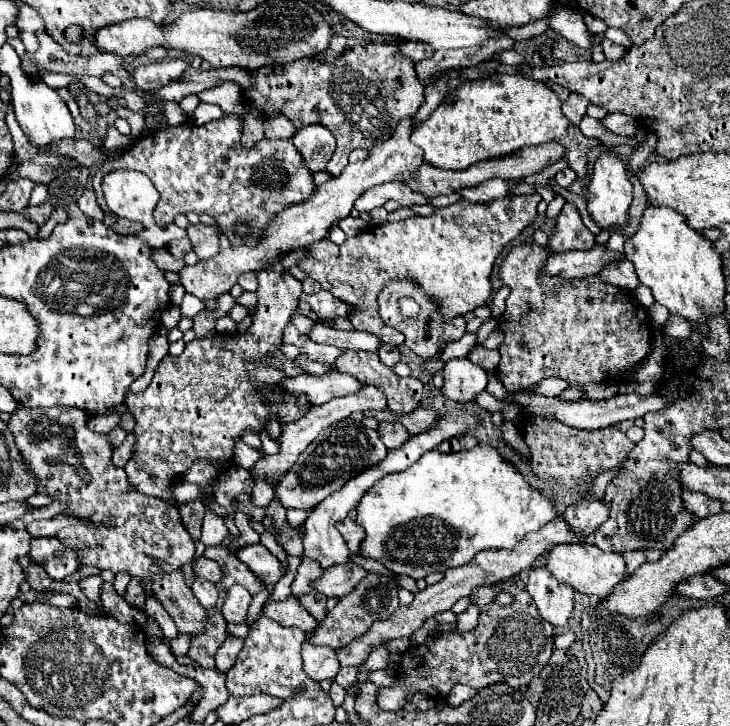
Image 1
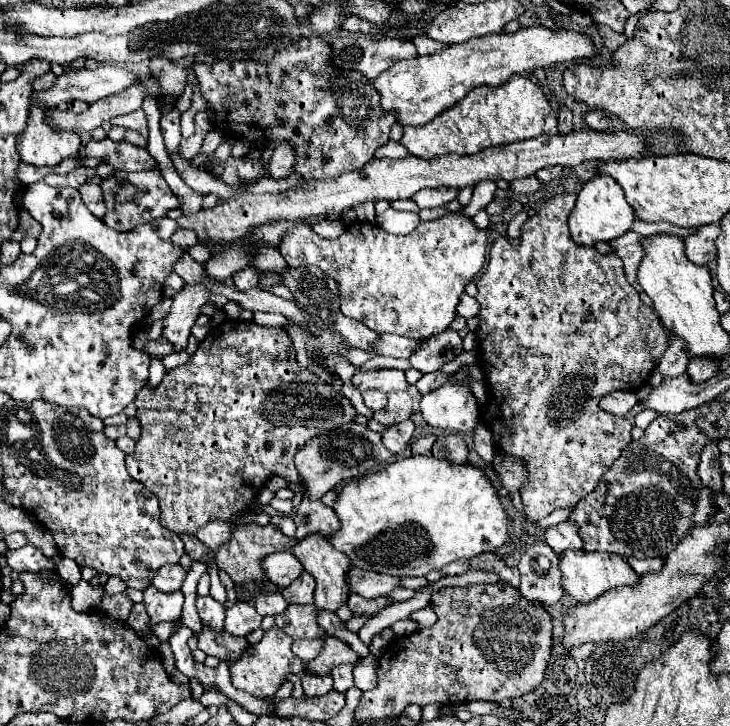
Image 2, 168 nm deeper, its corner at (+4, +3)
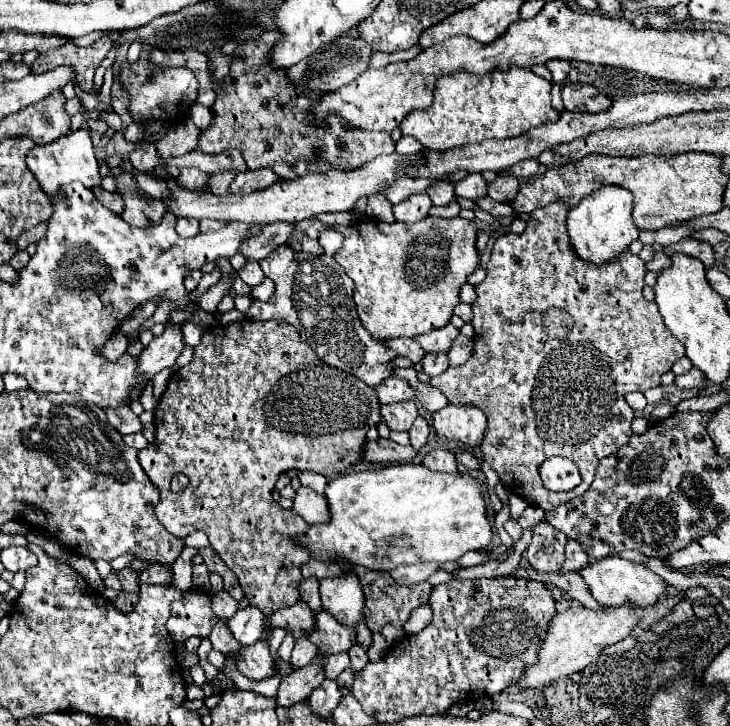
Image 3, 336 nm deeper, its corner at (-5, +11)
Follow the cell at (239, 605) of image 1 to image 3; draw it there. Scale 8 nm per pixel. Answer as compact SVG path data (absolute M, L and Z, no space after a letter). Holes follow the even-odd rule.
M250 606L244 610L238 610L228 620L228 628L242 646L252 646L258 640L258 636L262 634L262 612L258 612L258 608L250 608Z

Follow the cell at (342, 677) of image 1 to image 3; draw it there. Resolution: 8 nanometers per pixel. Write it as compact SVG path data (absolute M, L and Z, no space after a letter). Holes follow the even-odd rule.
M346 652L336 654L336 656L324 656L324 676L328 680L334 680L348 666L350 666L350 656Z

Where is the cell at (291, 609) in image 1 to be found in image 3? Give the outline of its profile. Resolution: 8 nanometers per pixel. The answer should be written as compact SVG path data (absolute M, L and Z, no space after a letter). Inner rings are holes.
M328 612L316 614L316 630L308 636L320 650L320 654L348 652L356 642L356 630L338 624Z

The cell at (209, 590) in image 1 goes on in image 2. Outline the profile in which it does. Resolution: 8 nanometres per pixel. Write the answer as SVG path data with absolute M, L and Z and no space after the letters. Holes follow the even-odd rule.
M197 596L197 612L209 628L215 628L215 632L223 630L223 618L225 618L225 608L211 596Z

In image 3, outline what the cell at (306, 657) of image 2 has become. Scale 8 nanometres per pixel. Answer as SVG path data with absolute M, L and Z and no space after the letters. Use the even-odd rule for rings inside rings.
M298 640L294 650L292 650L292 656L290 656L290 664L294 668L302 668L306 666L310 660L314 660L314 656L318 654L318 648L314 648L314 644L310 644L310 640Z

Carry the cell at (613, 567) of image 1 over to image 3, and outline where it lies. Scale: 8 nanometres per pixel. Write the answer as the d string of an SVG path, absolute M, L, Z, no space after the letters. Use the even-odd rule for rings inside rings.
M608 556L608 558L592 562L590 566L584 568L582 578L588 584L590 594L604 608L622 606L626 602L630 602L630 604L634 604L638 608L648 608L648 606L654 606L660 598L666 596L666 582L658 574L654 574L648 568L644 568L642 564L636 564L636 562L630 562L630 560L622 560L618 556Z

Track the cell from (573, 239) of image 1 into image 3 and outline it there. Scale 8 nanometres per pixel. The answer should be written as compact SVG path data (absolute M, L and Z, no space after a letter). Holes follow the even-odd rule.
M550 204L546 208L538 208L538 212L530 214L530 222L528 222L524 234L518 236L518 234L506 232L494 242L492 256L490 256L488 266L486 266L486 278L480 284L474 286L478 298L472 304L474 318L470 322L472 328L474 328L472 358L466 364L462 364L462 366L448 368L440 376L430 378L430 384L434 388L442 390L452 404L474 406L474 408L480 408L486 414L488 428L486 428L486 436L484 436L484 442L482 442L482 456L484 456L484 460L498 472L500 482L508 490L512 490L512 494L522 496L526 502L530 502L532 506L542 508L544 512L550 512L550 508L556 508L558 504L564 504L570 498L582 496L590 488L590 484L594 480L594 472L596 472L598 460L602 460L604 456L614 454L618 448L622 448L630 440L630 436L632 436L632 426L630 424L634 420L634 410L626 404L624 394L634 392L634 390L644 392L648 388L660 386L662 384L660 376L664 372L668 372L678 358L684 356L682 342L678 342L676 336L666 332L666 326L662 324L660 312L656 308L656 302L646 302L644 296L642 296L644 276L646 276L646 262L638 254L626 252L626 256L622 256L622 260L618 260L618 264L610 264L610 268L594 268L592 264L582 264L578 260L578 256L574 256L574 252L570 252L570 238L566 236L566 214L568 214L568 210L570 208L562 208L562 204ZM550 456L562 456L562 458L574 460L576 466L580 468L580 474L582 474L580 486L576 486L570 492L550 492L550 490L546 490L542 486L542 480L540 480L540 474L538 474L538 466L544 460L548 460Z

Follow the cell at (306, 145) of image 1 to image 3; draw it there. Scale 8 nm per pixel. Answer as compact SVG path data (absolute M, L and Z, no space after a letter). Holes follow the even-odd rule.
M270 168L250 170L250 172L240 174L232 180L228 194L250 194L250 192L256 192L256 190L266 190L276 180L278 180L278 174L270 172Z

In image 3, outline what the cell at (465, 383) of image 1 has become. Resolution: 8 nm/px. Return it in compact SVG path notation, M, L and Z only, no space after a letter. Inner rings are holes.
M448 404L434 414L432 426L440 440L474 448L482 444L486 418L476 408L458 408L456 404Z

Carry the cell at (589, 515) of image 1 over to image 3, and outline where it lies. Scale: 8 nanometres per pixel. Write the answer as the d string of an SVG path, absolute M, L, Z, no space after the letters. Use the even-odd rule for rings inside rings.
M572 540L566 544L566 560L560 568L560 574L568 574L568 572L580 572L582 568L586 568L590 564L590 558L586 556L586 552L582 552L582 548L578 548L578 544L574 544Z

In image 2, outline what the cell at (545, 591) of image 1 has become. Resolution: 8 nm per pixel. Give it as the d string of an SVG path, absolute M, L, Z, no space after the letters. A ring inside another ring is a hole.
M545 542L531 544L517 566L521 572L521 596L543 606L557 604L565 594L557 562L559 556Z

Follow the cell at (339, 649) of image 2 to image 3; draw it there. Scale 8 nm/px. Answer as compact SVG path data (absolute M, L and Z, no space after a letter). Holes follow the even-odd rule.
M318 654L306 668L298 668L290 676L282 678L276 692L276 702L282 706L292 706L296 702L308 700L312 690L324 682L322 672L318 672L318 664L322 664L322 654Z

